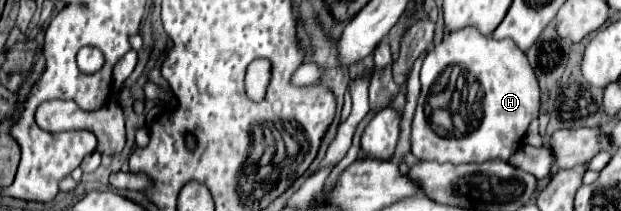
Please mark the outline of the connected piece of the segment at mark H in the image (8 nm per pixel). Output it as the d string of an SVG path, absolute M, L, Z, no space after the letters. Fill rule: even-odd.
M474 26L446 34L442 42L428 52L420 70L422 92L412 120L412 154L418 160L436 160L452 164L486 162L492 158L508 160L520 146L530 122L538 118L540 86L526 54L512 40L494 40L480 34Z

